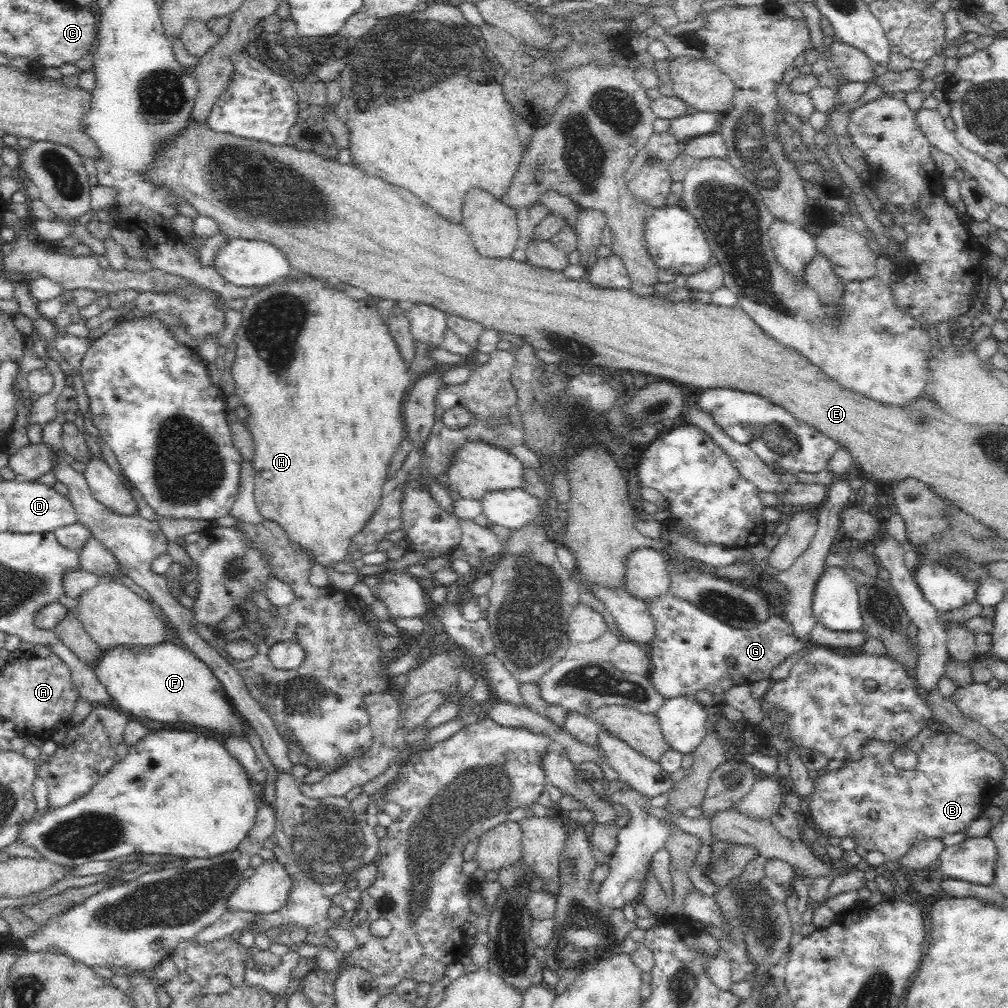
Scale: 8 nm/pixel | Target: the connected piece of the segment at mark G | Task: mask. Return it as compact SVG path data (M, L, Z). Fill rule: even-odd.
M672 593L647 600L647 605L656 629L653 641L646 646L651 659L648 678L664 700L692 696L701 689L720 698L723 691L734 686L771 679L772 670L780 662L796 650L808 648L807 638L796 639L792 626L778 615L754 628L743 629L720 622ZM732 659L734 663L730 663Z

